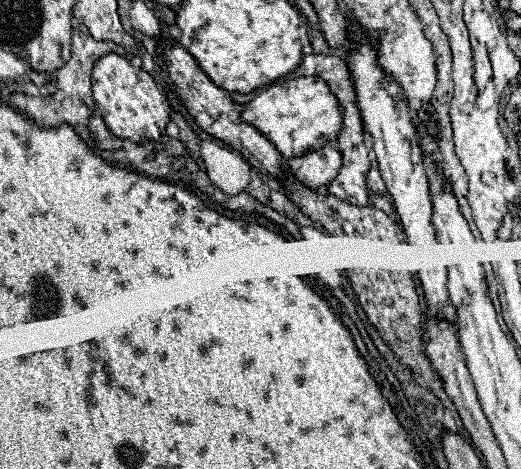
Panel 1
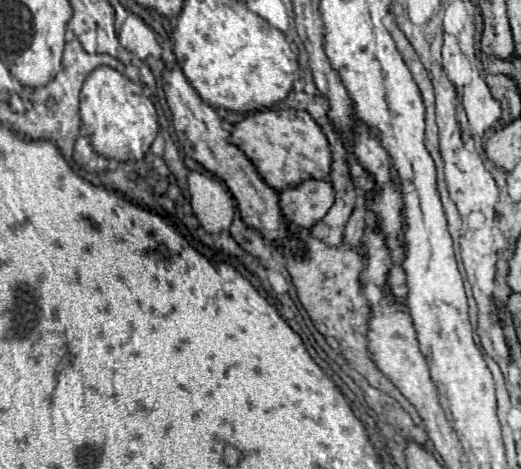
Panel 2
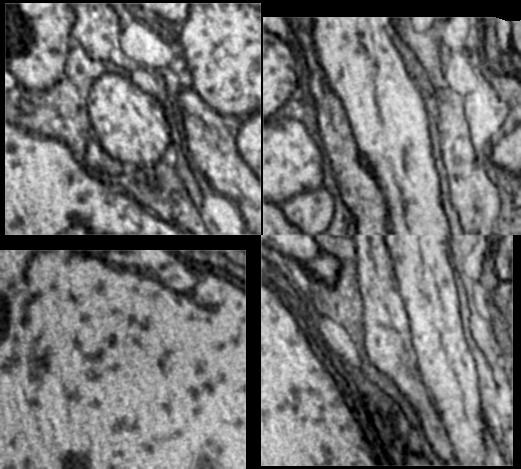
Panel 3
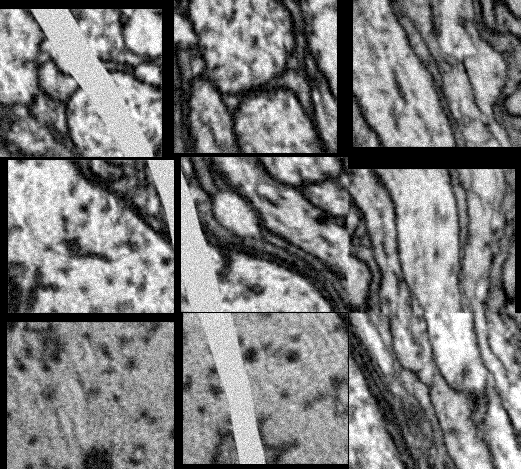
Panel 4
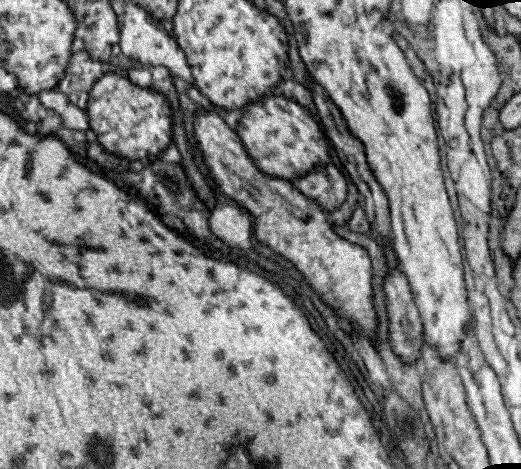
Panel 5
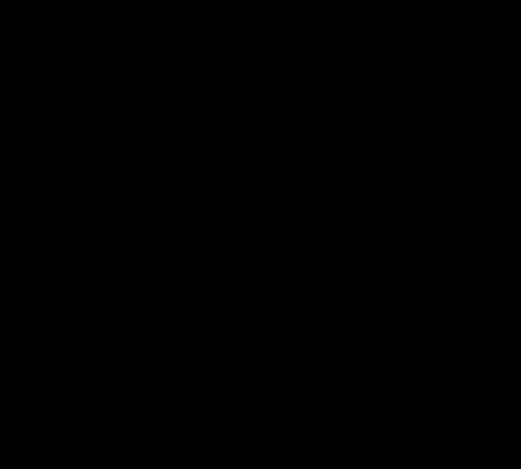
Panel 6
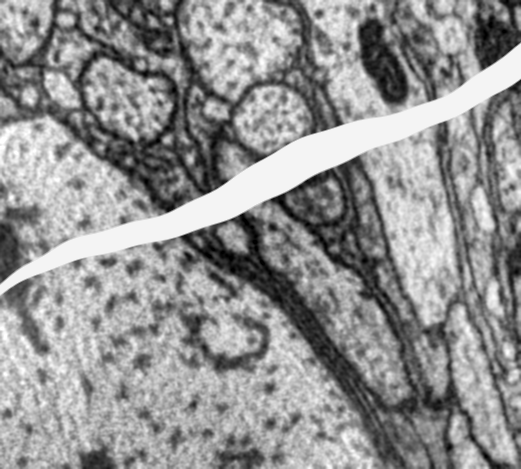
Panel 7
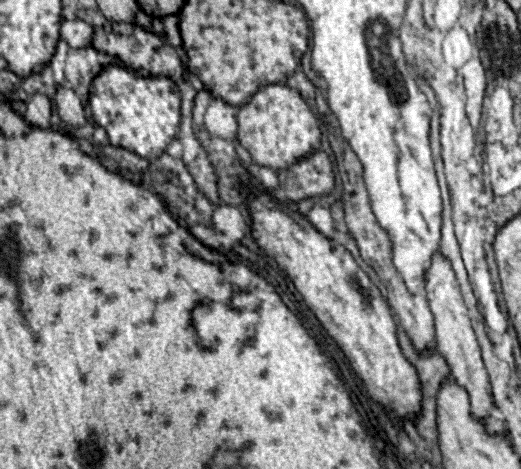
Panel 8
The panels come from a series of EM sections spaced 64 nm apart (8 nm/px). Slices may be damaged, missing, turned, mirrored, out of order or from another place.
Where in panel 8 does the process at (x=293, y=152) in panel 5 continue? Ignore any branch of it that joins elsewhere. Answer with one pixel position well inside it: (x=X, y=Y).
(x=276, y=127)

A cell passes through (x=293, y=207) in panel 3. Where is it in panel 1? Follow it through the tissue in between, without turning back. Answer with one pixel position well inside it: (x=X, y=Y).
(x=318, y=168)

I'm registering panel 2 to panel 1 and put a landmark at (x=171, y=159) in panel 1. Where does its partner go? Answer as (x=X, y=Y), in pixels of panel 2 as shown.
(x=153, y=184)

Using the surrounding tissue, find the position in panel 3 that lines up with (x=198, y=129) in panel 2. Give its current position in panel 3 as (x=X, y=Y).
(x=206, y=141)

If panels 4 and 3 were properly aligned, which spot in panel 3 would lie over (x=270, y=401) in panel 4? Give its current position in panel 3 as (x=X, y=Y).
(x=227, y=430)

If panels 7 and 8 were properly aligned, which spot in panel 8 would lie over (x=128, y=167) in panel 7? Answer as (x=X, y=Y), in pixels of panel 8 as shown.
(x=136, y=183)

